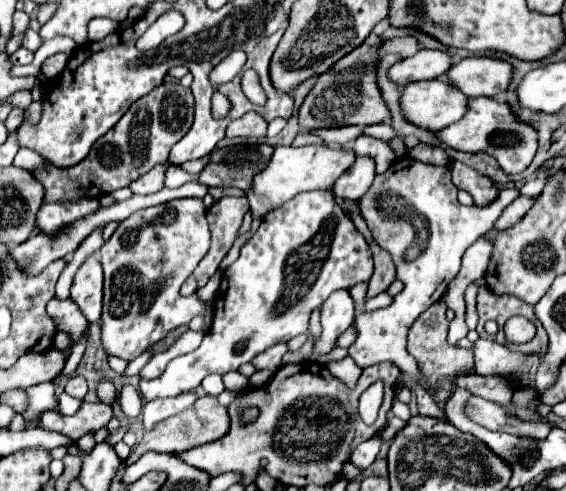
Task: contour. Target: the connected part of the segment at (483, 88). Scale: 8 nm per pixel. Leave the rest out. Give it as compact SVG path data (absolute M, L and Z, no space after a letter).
M464 58L446 72L448 84L464 96L498 98L512 80L512 66L498 58Z

